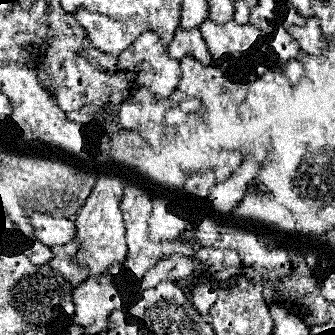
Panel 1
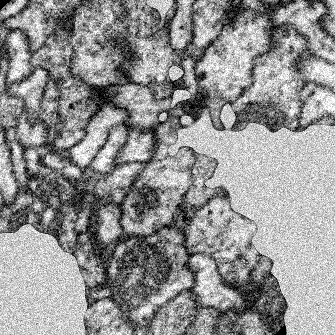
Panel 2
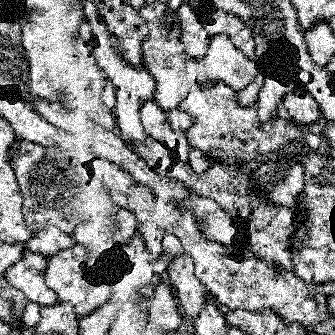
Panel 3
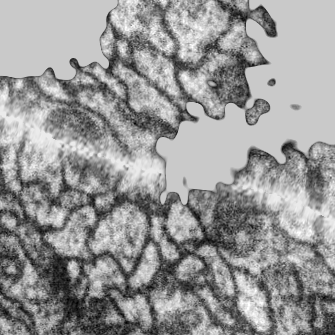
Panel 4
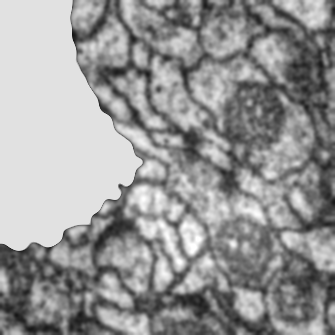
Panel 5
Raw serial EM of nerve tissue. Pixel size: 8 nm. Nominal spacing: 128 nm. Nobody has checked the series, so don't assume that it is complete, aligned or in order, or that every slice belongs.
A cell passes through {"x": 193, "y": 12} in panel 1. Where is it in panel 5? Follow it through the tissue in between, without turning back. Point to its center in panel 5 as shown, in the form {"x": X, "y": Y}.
{"x": 164, "y": 277}

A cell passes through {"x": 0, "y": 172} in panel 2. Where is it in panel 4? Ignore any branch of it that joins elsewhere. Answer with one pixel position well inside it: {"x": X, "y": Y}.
{"x": 136, "y": 309}

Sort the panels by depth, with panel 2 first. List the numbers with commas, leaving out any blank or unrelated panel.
2, 5, 4, 3, 1

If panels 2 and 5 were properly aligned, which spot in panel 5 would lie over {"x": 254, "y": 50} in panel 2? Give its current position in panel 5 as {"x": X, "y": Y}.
{"x": 187, "y": 67}

